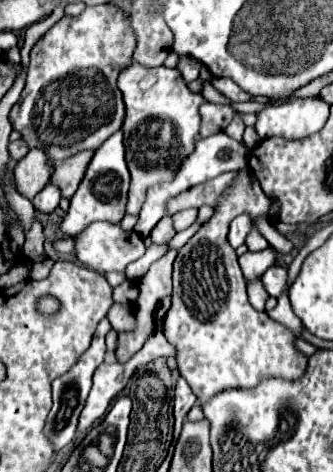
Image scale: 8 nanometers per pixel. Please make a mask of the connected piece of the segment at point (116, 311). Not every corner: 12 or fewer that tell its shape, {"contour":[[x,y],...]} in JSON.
{"contour":[[114,303],[106,316],[114,330],[136,325],[130,305]]}

